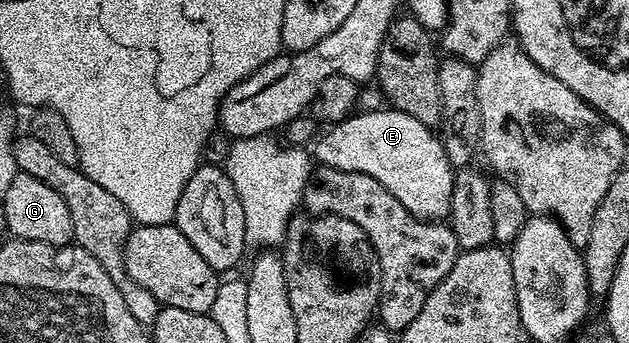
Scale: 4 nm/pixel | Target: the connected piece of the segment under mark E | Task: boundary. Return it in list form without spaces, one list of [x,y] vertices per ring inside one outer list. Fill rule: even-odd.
[[[393,107],[366,109],[325,128],[315,138],[314,157],[325,169],[358,171],[370,175],[370,179],[378,179],[410,215],[420,221],[440,223],[450,214],[456,173],[444,150],[444,142],[436,133],[435,128],[405,111]]]

